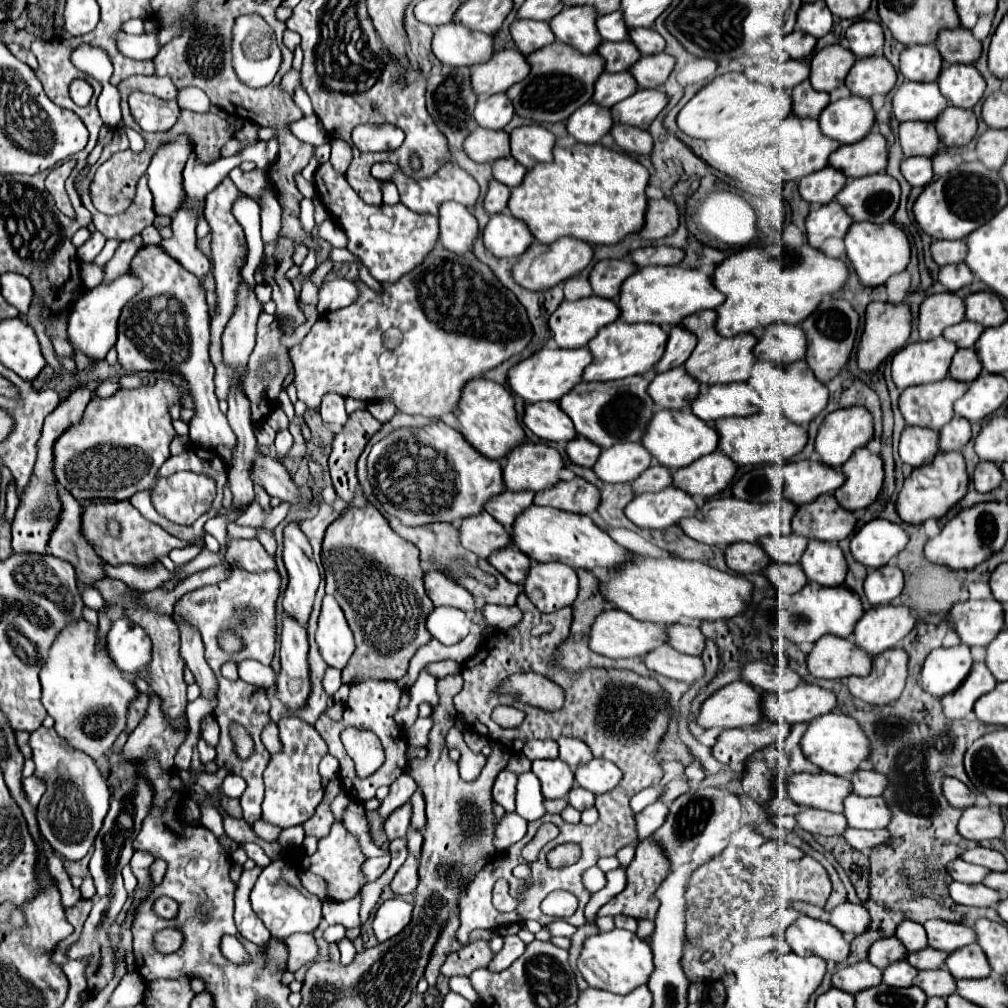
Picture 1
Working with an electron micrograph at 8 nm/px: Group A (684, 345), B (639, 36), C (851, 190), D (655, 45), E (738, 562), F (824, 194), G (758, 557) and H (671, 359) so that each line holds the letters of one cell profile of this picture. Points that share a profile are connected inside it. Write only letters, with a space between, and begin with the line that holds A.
A H
B D
C
E G
F

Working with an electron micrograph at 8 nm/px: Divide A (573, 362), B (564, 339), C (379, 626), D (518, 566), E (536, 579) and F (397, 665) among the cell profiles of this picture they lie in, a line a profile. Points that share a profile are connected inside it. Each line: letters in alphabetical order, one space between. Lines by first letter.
A
B
C F
D
E

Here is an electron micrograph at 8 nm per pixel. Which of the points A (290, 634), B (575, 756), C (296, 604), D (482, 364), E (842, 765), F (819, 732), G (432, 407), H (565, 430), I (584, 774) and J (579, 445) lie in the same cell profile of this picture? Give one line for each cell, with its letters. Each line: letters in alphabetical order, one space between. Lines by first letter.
A
B
C
D G
E F
H
I
J

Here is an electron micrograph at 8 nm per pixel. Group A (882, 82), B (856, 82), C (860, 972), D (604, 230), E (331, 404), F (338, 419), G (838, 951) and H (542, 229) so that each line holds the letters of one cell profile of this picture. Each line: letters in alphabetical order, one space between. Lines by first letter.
A B
C
D H
E F
G

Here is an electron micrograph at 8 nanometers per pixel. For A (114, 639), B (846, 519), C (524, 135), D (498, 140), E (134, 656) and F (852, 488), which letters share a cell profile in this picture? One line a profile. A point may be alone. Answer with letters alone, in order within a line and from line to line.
A E
B
C
D
F

